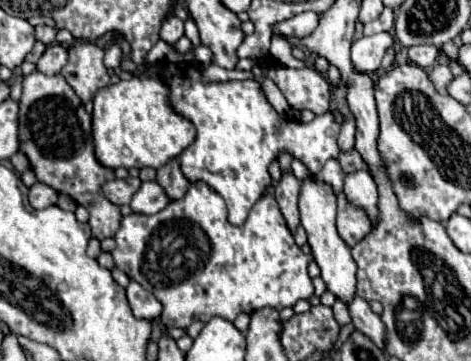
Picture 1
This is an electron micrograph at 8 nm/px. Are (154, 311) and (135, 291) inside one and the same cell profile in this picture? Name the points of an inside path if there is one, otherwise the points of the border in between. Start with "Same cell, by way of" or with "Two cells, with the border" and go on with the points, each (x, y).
Same cell, by way of (137, 305)

